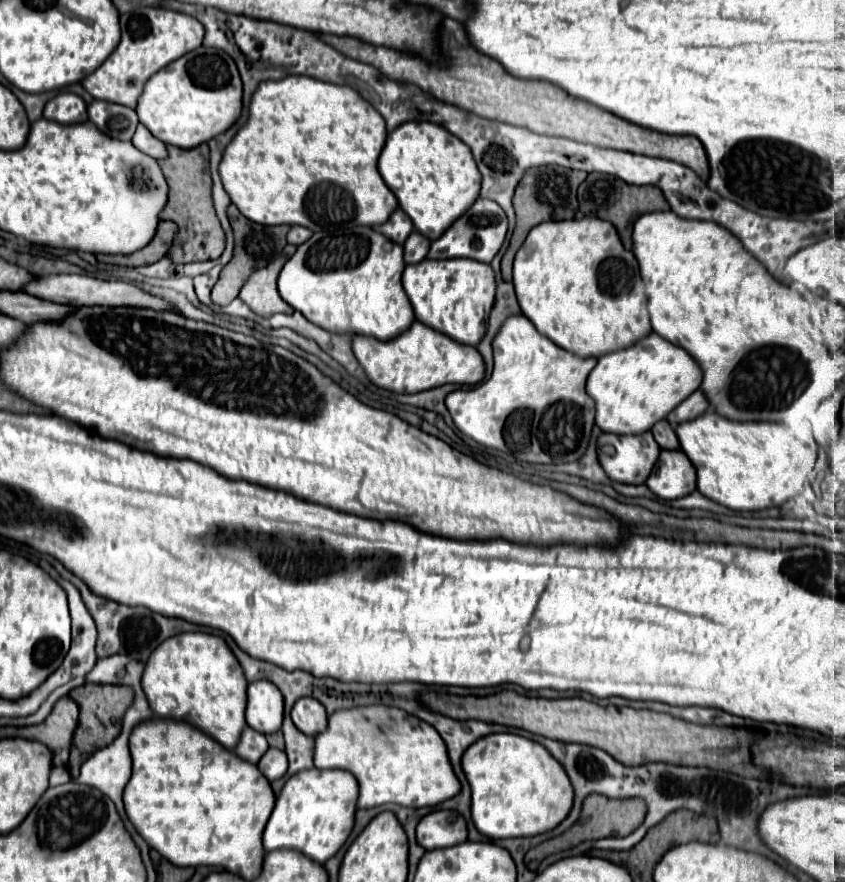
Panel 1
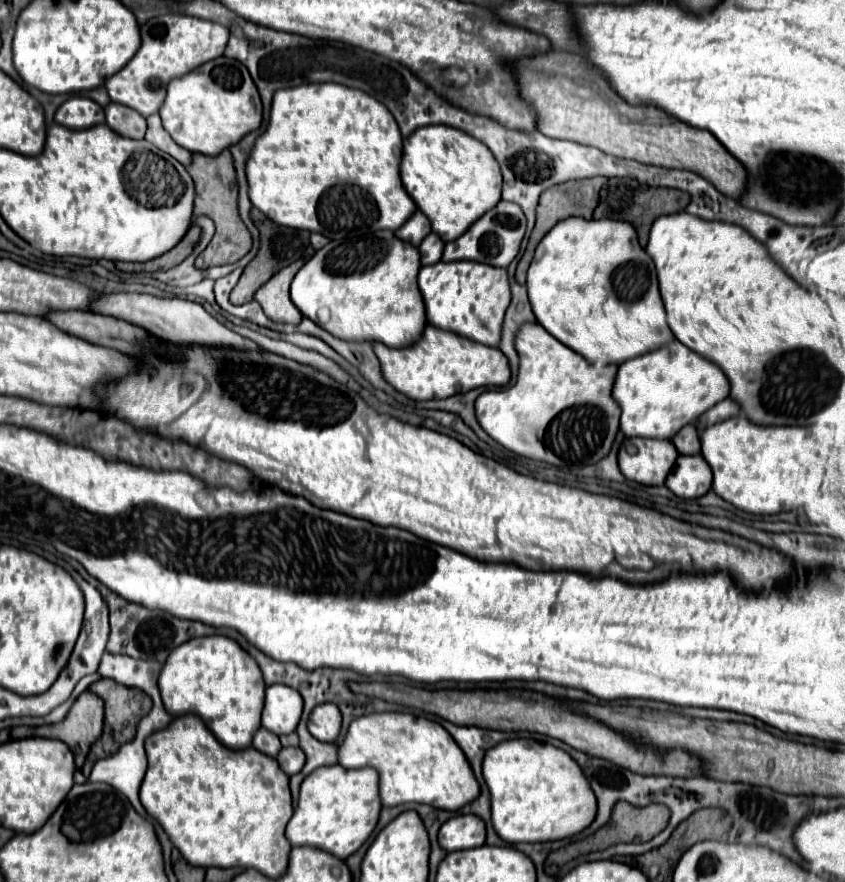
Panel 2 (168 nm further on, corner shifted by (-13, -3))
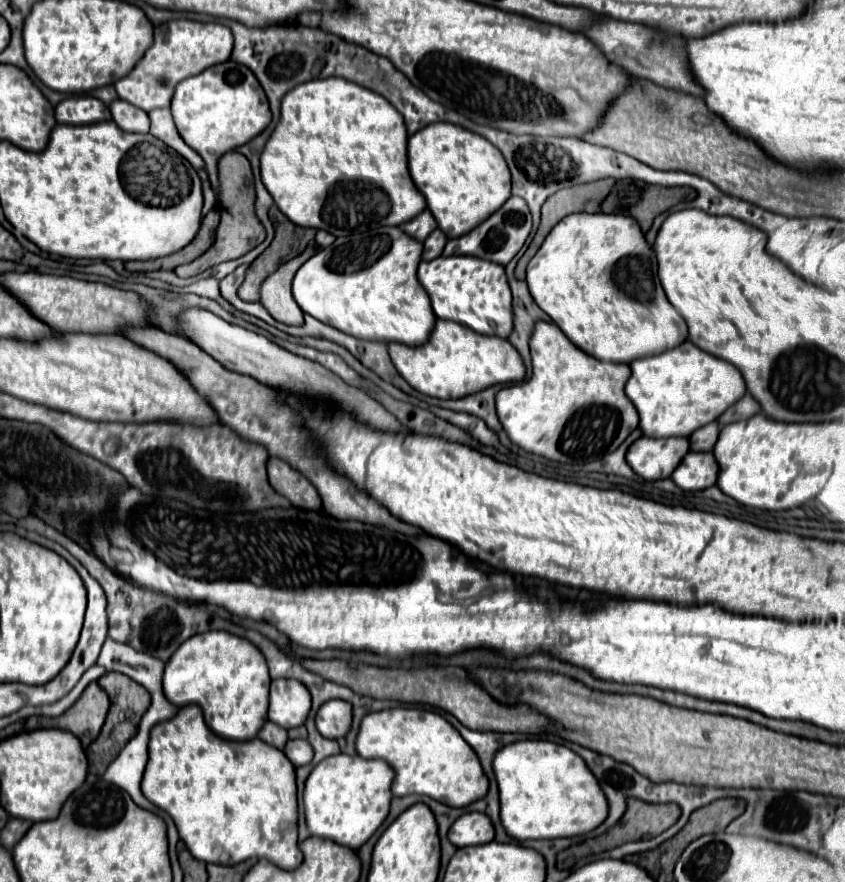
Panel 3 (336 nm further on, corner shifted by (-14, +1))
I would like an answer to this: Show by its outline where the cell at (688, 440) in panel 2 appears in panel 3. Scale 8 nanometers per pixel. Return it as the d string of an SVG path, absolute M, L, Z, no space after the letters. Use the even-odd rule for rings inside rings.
M710 422L708 426L698 428L690 436L692 450L696 450L696 452L710 452L714 448L716 440L718 440L718 434L720 434L720 424L718 422Z

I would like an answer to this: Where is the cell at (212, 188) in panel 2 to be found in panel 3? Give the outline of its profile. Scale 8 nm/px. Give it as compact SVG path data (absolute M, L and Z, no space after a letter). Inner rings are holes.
M228 152L218 160L218 176L220 176L220 204L222 210L228 214L220 220L220 226L216 230L216 242L212 244L210 250L206 250L200 258L196 258L190 264L178 266L174 272L180 278L190 278L196 276L216 264L222 264L226 260L234 260L244 256L246 252L250 252L252 248L256 248L258 244L264 242L266 238L266 230L260 224L256 212L254 212L254 202L256 202L256 192L254 192L254 176L252 176L252 168L246 156L238 154L238 152Z

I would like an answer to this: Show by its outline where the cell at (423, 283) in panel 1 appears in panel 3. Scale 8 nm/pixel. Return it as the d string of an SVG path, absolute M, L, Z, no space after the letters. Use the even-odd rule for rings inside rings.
M440 256L430 262L420 262L418 280L426 288L438 318L464 324L478 334L500 338L510 336L514 314L504 266L476 256Z

